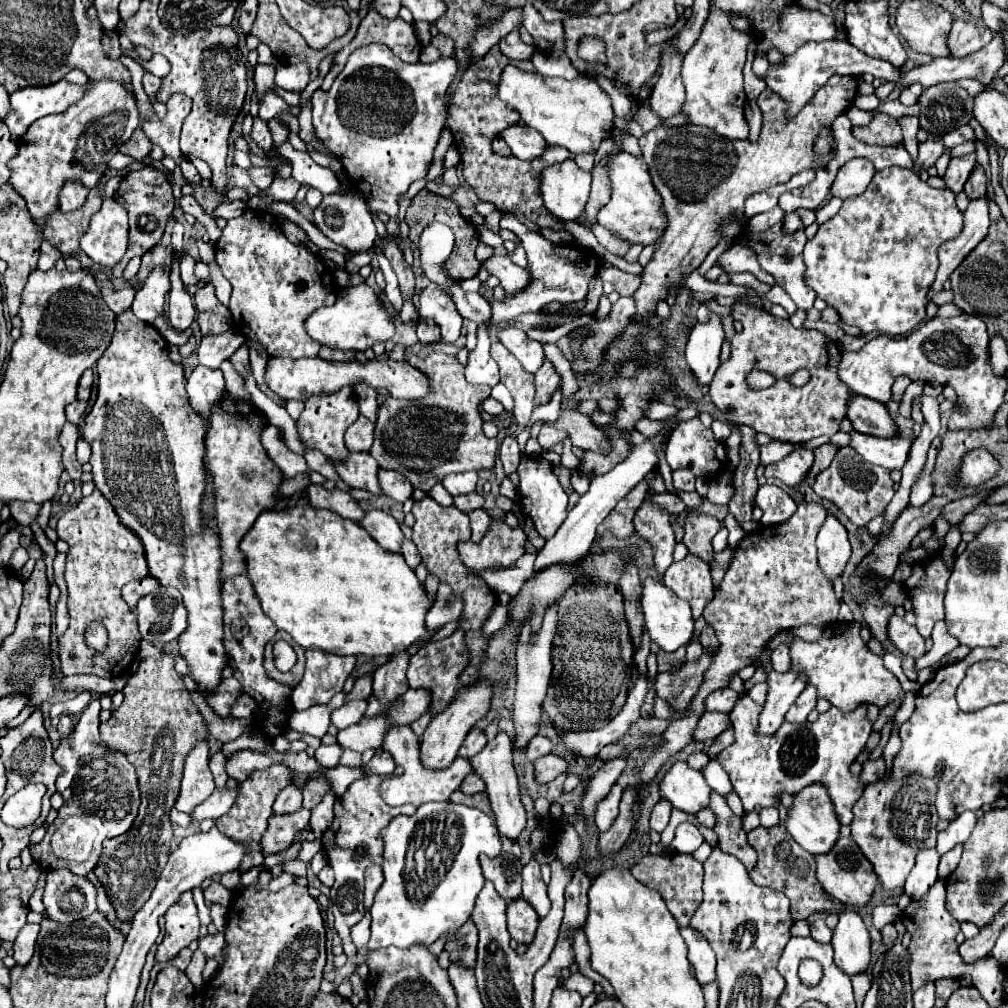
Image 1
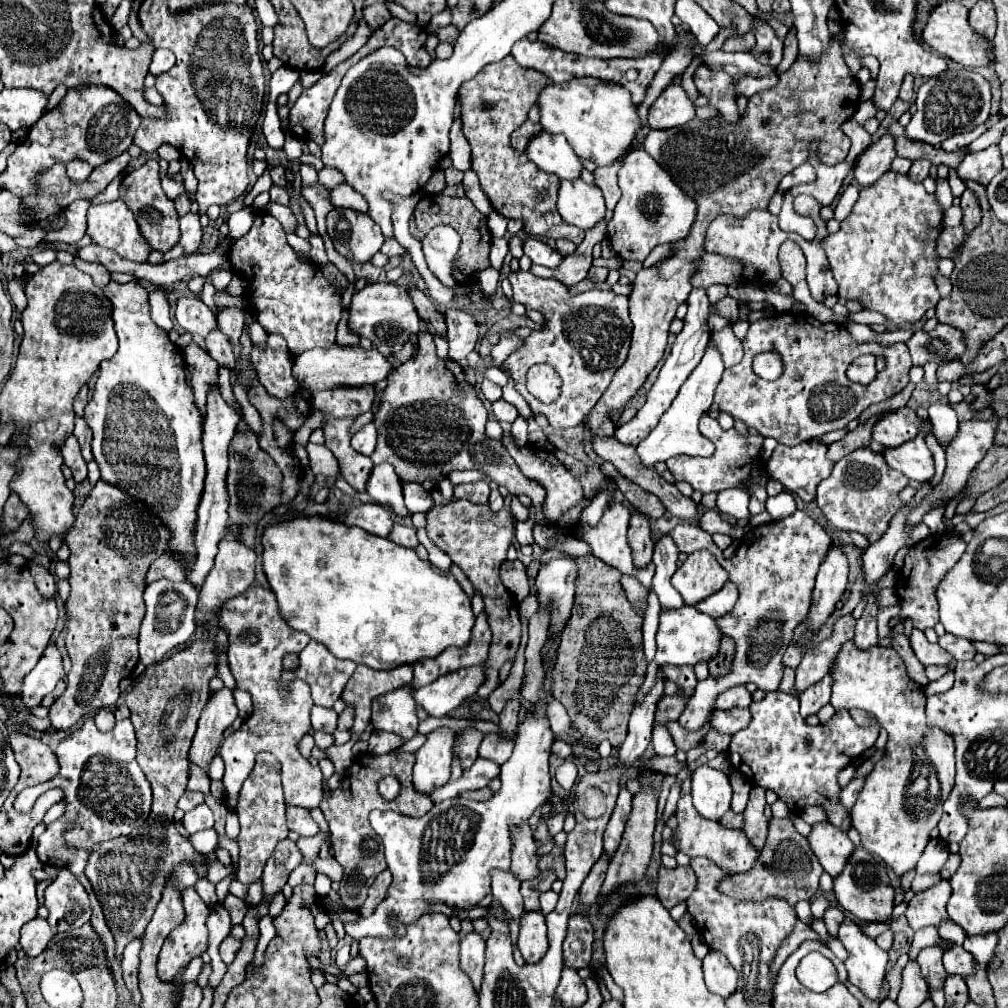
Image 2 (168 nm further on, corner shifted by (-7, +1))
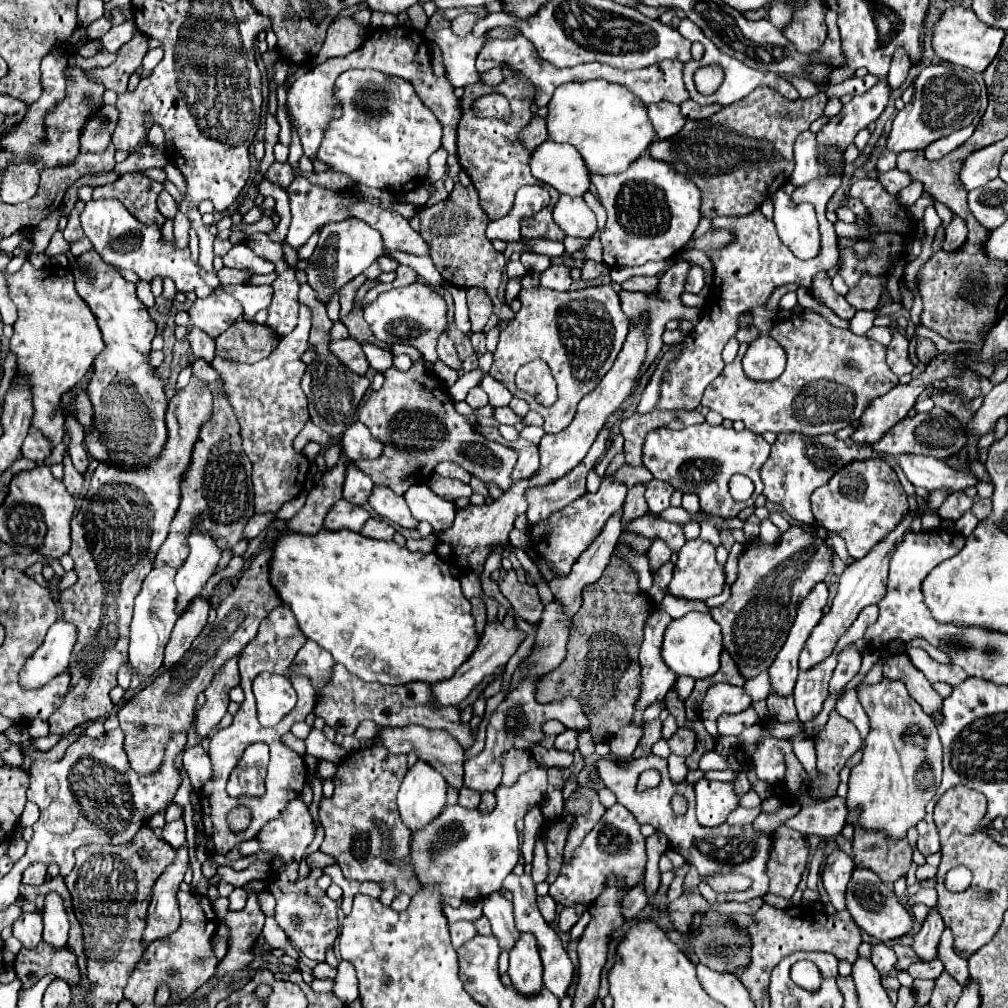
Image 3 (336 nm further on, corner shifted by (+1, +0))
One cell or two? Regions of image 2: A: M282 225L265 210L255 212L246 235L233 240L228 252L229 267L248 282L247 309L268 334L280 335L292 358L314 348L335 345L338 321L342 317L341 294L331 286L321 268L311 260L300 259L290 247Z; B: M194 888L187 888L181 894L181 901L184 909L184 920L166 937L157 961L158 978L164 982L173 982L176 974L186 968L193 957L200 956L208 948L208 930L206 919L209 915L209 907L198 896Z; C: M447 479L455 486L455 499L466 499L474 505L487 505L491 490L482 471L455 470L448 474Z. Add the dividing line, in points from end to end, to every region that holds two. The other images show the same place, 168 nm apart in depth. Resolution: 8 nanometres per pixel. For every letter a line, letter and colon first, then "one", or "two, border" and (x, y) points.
A: one
B: one
C: two, border (485, 479), (469, 482), (454, 485)

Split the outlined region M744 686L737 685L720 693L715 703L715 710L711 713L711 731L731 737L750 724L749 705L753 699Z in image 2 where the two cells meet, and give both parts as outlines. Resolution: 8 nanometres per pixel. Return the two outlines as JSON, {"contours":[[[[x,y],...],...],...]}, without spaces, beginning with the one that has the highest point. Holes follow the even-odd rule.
{"contours":[[[[737,685],[720,693],[716,700],[715,708],[722,710],[749,708],[750,702],[753,702],[753,699],[751,698],[751,693],[744,686]]],[[[715,708],[710,719],[710,730],[725,734],[729,737],[735,735],[737,731],[745,729],[750,724],[751,713],[749,708],[717,709]]]]}

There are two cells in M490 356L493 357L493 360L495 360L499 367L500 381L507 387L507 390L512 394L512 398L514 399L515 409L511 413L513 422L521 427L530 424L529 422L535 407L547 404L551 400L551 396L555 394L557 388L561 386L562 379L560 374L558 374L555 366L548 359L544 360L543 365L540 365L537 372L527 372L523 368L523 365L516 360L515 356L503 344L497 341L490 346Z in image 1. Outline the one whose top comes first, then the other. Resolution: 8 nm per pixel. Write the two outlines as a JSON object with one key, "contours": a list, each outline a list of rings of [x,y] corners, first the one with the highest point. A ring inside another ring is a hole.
{"contours":[[[[497,341],[490,346],[490,356],[499,367],[500,381],[514,399],[515,409],[511,413],[513,422],[521,427],[530,424],[532,412],[536,407],[534,373],[527,372],[515,356]]],[[[545,359],[539,370],[534,372],[535,397],[534,404],[536,407],[547,404],[551,400],[551,396],[561,386],[562,379],[555,366]]]]}

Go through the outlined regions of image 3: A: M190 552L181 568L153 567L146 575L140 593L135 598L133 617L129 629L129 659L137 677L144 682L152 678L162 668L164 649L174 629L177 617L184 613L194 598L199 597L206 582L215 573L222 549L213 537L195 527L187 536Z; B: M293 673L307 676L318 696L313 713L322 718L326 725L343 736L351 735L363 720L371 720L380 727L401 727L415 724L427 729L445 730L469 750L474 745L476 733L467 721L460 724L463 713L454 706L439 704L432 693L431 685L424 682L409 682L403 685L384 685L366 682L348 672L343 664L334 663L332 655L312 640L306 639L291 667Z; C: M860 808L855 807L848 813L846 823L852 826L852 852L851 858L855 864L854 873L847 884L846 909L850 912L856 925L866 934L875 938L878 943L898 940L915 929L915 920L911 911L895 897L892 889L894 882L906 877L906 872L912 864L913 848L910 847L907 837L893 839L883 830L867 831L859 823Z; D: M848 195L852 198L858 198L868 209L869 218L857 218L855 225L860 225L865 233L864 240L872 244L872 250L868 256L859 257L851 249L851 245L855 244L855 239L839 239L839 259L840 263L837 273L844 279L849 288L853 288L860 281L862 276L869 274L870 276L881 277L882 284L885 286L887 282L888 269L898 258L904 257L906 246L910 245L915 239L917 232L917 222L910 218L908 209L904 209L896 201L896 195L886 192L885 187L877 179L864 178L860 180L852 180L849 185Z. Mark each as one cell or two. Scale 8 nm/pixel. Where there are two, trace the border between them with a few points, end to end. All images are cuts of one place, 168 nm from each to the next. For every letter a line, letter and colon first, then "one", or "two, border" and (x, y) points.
A: two, border (177, 569), (174, 575), (176, 589), (175, 610), (177, 616)
B: two, border (335, 663), (331, 667), (325, 686), (318, 695)
C: two, border (855, 868), (869, 869), (891, 886)
D: one

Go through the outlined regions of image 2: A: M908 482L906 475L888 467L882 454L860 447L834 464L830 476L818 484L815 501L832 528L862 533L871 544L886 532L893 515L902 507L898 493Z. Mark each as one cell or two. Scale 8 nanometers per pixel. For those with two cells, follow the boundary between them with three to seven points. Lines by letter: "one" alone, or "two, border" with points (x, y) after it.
A: one

